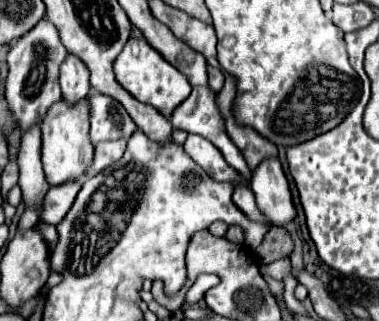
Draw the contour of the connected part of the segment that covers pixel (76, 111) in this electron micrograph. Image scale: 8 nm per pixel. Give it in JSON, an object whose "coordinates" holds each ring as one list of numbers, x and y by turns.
{"coordinates":[[89,97,81,99,75,105,69,105,67,101,55,103,51,111,41,121,41,137,43,137,43,169,49,185,61,185,69,179,81,179,87,171,89,161,93,159,93,143,89,141]]}

